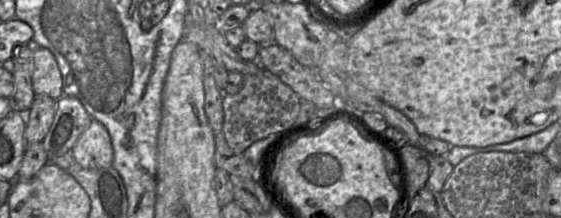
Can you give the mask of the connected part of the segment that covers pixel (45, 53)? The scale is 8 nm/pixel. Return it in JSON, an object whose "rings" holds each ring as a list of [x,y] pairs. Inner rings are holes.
{"rings":[[[43,47],[34,52],[32,86],[36,95],[47,95],[58,100],[62,95],[62,77],[52,53]]]}

